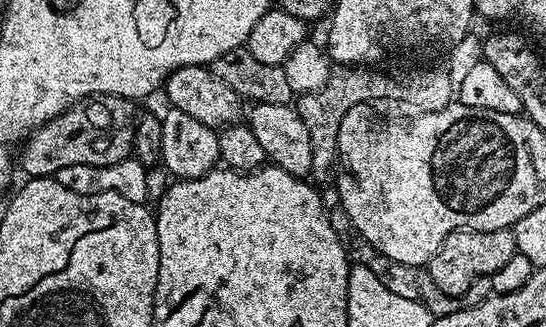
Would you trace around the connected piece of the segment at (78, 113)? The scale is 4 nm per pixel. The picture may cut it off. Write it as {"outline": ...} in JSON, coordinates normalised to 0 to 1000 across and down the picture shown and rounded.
{"outline":[[[168,291],[79,376],[49,416],[42,511],[57,541],[99,541],[119,505],[207,505],[242,471],[249,318],[212,291]]]}

